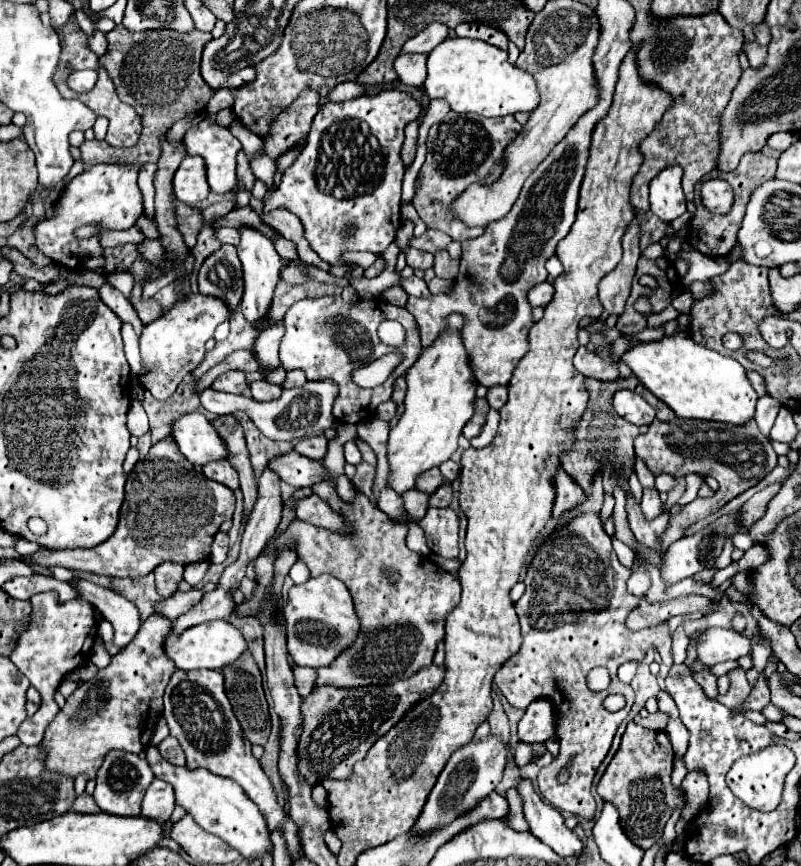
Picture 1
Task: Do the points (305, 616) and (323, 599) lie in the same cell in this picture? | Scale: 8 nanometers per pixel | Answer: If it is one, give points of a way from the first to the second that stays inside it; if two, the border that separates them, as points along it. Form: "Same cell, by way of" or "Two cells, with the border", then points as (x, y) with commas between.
Same cell, by way of (311, 605)

